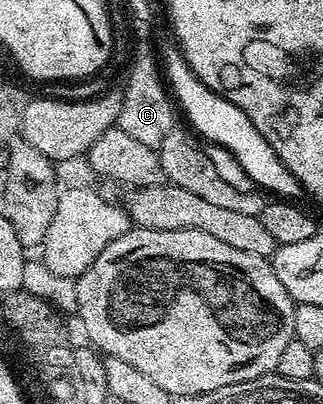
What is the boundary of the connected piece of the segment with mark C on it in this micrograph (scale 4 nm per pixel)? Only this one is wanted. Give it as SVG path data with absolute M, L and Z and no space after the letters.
M139 21L134 25L135 60L130 67L126 87L122 89L121 113L116 125L117 128L139 140L140 143L157 148L164 141L164 136L176 127L176 121L174 121L176 109L164 80L152 26Z

